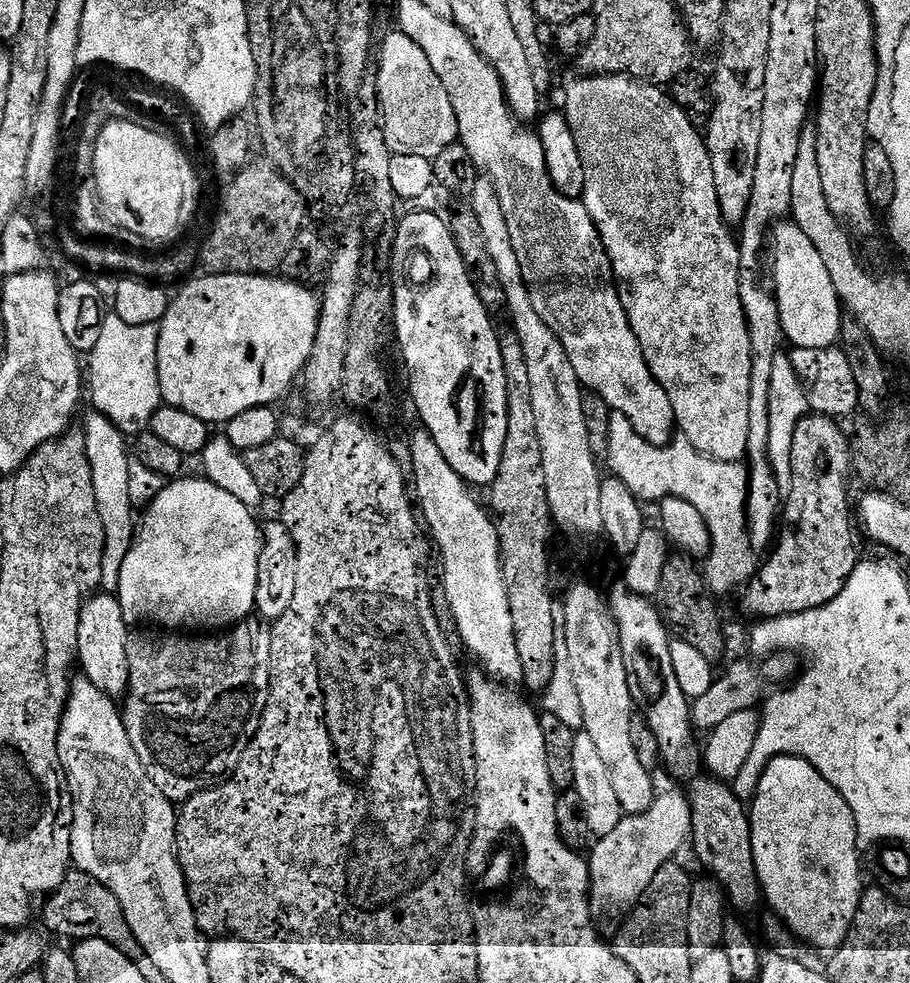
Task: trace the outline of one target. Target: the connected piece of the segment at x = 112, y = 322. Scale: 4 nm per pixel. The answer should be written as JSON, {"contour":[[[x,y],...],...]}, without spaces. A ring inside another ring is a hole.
{"contour":[[[112,312],[105,315],[97,345],[88,356],[95,411],[110,418],[130,438],[151,427],[153,414],[163,403],[157,374],[158,334],[157,325],[129,326]]]}

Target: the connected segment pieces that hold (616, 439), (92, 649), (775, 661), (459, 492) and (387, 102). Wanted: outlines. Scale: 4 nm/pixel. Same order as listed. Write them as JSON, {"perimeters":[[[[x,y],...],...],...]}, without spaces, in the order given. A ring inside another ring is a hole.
{"perimeters":[[[[613,412],[610,418],[610,450],[606,457],[606,464],[612,467],[611,475],[629,488],[635,494],[636,499],[641,502],[653,500],[659,502],[669,496],[677,496],[702,514],[706,526],[710,530],[712,539],[712,550],[708,553],[702,564],[704,579],[708,581],[708,587],[717,597],[724,596],[727,592],[743,589],[748,581],[758,571],[757,549],[752,546],[752,539],[748,536],[748,468],[743,463],[722,462],[715,460],[712,456],[703,456],[690,442],[683,438],[673,439],[671,442],[661,446],[646,442],[630,426],[630,418]]],[[[96,594],[85,600],[78,622],[78,664],[84,667],[83,679],[94,682],[102,694],[113,698],[123,697],[128,691],[130,658],[126,658],[126,646],[129,635],[129,622],[122,614],[122,606],[115,595]]],[[[791,652],[773,653],[769,657],[765,657],[761,661],[761,668],[754,662],[748,660],[736,661],[726,672],[713,681],[710,690],[706,690],[705,694],[695,697],[690,704],[692,709],[691,718],[695,729],[702,729],[702,732],[712,731],[715,727],[719,727],[722,722],[730,718],[733,714],[751,711],[757,707],[763,696],[766,682],[770,682],[772,686],[778,684],[790,676],[795,677],[800,666],[797,666],[797,655]],[[766,681],[766,682],[765,682]],[[764,692],[764,693],[763,693]]],[[[418,428],[416,432],[412,432],[409,437],[409,448],[411,450],[411,460],[412,463],[410,465],[410,472],[412,471],[414,474],[414,482],[416,484],[416,492],[414,488],[414,494],[416,494],[420,500],[420,504],[422,506],[422,510],[420,509],[423,521],[424,518],[432,532],[431,539],[433,543],[437,544],[440,550],[440,556],[443,562],[443,574],[440,577],[441,583],[444,585],[444,589],[446,590],[446,596],[450,601],[451,609],[454,611],[455,624],[457,629],[457,635],[459,639],[462,638],[463,642],[466,644],[467,648],[478,658],[479,662],[482,664],[481,669],[492,679],[499,680],[504,684],[516,684],[521,683],[523,681],[524,675],[522,674],[522,664],[519,661],[518,655],[518,646],[517,646],[517,636],[514,634],[514,622],[510,615],[509,608],[509,598],[508,598],[508,590],[507,584],[504,581],[504,572],[503,572],[503,557],[500,551],[500,539],[497,536],[497,530],[495,526],[495,521],[493,517],[487,512],[487,509],[484,509],[472,498],[471,492],[464,481],[461,479],[460,475],[457,474],[455,470],[450,466],[448,462],[446,462],[446,458],[442,455],[442,450],[438,449],[438,444],[434,442],[433,436],[423,428]]],[[[393,30],[384,40],[384,45],[379,45],[380,69],[376,72],[374,83],[376,96],[380,99],[380,118],[384,121],[384,137],[386,146],[392,151],[393,156],[414,154],[418,158],[435,160],[446,146],[457,143],[460,131],[458,118],[454,114],[454,106],[450,106],[450,94],[446,94],[446,86],[442,86],[442,78],[434,74],[434,66],[426,58],[426,54],[405,32]]]]}

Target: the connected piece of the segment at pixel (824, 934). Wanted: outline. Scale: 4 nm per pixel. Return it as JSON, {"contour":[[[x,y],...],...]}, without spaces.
{"contour":[[[775,756],[768,763],[750,801],[754,866],[760,880],[763,899],[777,912],[785,929],[800,940],[831,954],[850,934],[854,918],[860,909],[865,881],[860,881],[860,852],[856,839],[856,823],[846,798],[797,756]]]}

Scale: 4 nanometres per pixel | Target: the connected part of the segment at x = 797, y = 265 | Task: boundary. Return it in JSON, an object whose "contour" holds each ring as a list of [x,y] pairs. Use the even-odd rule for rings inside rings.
{"contour":[[[791,222],[775,225],[770,236],[772,260],[771,287],[776,294],[776,305],[780,315],[780,330],[792,348],[831,348],[840,339],[842,305],[830,282],[830,273],[811,244],[810,238]]]}

